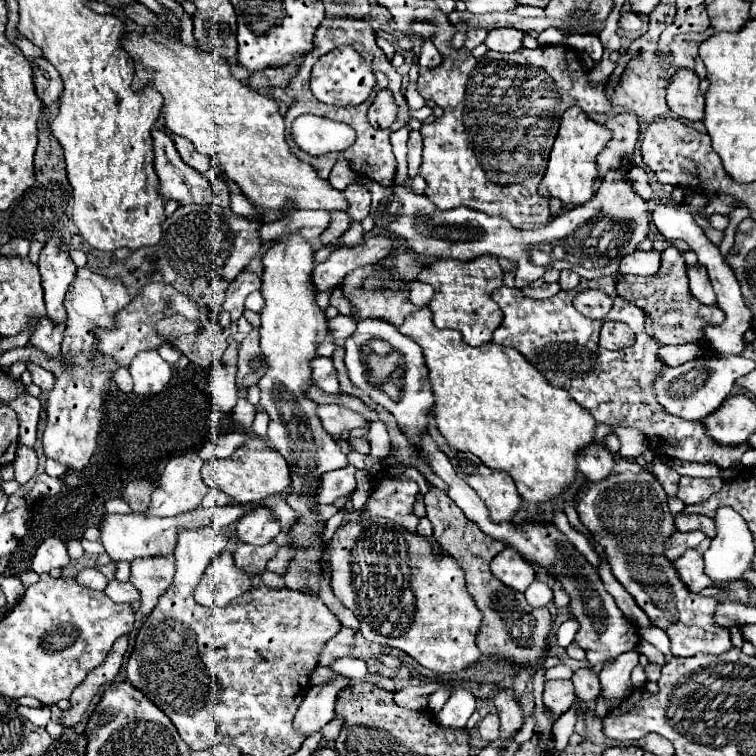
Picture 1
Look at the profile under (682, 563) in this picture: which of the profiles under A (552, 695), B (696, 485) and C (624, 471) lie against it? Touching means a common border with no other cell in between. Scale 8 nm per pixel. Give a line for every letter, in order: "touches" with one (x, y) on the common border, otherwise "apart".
A: apart
B: apart
C: touches (682, 579)

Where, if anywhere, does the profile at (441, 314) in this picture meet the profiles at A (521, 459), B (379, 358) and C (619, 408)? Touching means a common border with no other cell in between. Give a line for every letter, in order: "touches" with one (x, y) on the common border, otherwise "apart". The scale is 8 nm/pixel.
A: touches (446, 327)
B: apart
C: touches (498, 308)

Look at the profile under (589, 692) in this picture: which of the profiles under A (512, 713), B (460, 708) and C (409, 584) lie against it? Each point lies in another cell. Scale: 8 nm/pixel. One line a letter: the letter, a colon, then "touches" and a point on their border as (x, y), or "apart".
A: apart
B: apart
C: apart

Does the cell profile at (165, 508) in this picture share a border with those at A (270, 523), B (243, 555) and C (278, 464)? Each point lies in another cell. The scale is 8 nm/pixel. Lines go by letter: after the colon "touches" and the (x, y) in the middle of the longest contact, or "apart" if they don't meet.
A: apart
B: apart
C: touches (202, 476)

